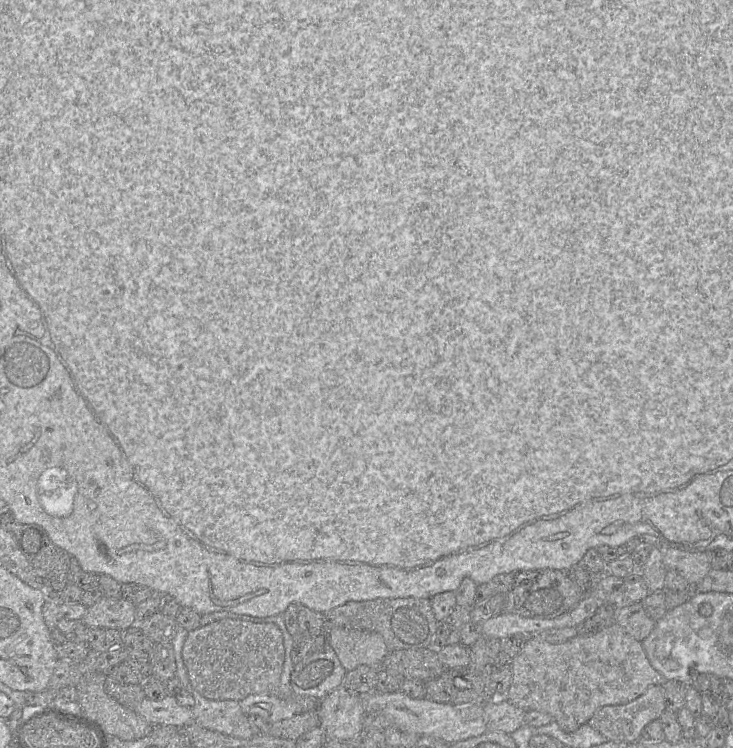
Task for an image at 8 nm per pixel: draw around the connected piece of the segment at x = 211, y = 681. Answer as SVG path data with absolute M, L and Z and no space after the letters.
M221 619L188 631L182 659L192 687L211 700L240 701L248 695L278 696L284 663L283 635L274 623Z

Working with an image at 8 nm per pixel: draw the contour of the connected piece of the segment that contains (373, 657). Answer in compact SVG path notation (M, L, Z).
M326 623L326 636L346 671L359 665L379 668L389 652L383 637L376 632L344 627L328 629Z

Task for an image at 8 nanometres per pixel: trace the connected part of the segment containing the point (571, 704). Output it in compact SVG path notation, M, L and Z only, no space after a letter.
M618 623L593 633L581 633L559 644L527 637L510 668L512 682L504 698L526 712L538 711L550 715L553 722L565 732L576 731L604 706L630 703L651 686L663 686L666 682L665 678L651 666L642 642L632 637Z

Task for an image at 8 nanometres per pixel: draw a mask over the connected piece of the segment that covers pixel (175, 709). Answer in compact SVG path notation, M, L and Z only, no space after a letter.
M168 694L162 700L145 697L135 711L153 727L183 728L194 723L191 707L181 706L174 694Z

